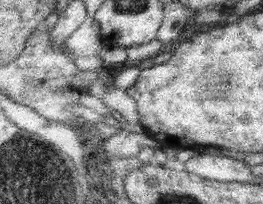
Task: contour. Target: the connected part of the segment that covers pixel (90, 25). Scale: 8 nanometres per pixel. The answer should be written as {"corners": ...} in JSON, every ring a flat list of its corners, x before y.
{"corners":[[88,18,82,27,75,31,65,43,66,51,73,57,90,57,106,49,103,29,96,19]]}

